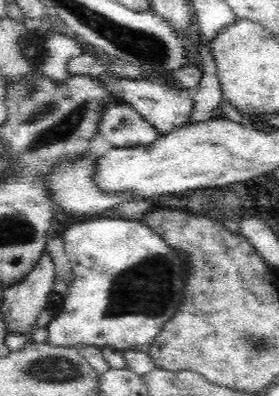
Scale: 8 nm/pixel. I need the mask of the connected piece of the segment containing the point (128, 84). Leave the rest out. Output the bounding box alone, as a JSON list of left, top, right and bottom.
[98,75,196,136]

